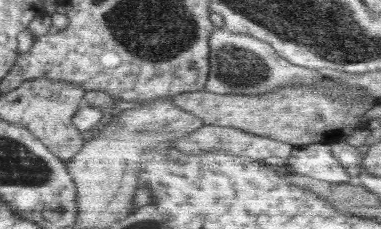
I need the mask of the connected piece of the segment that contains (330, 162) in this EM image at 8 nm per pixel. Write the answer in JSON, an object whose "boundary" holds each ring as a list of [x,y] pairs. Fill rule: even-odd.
{"boundary":[[[311,143],[304,147],[294,147],[287,157],[287,172],[311,176],[330,183],[349,183],[356,179],[347,174],[332,155],[327,143]]]}

